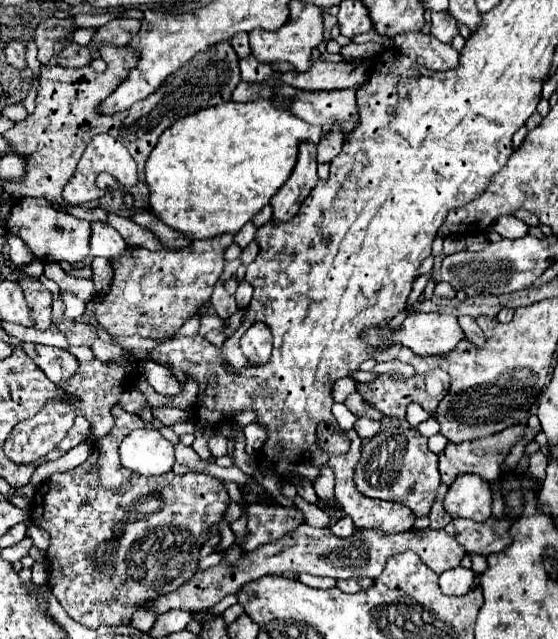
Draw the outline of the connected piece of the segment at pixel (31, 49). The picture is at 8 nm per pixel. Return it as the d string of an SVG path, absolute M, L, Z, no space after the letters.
M29 42L26 45L26 52L25 52L25 58L28 67L33 71L34 73L34 80L38 81L39 75L40 75L40 63L37 59L37 46L34 42Z

